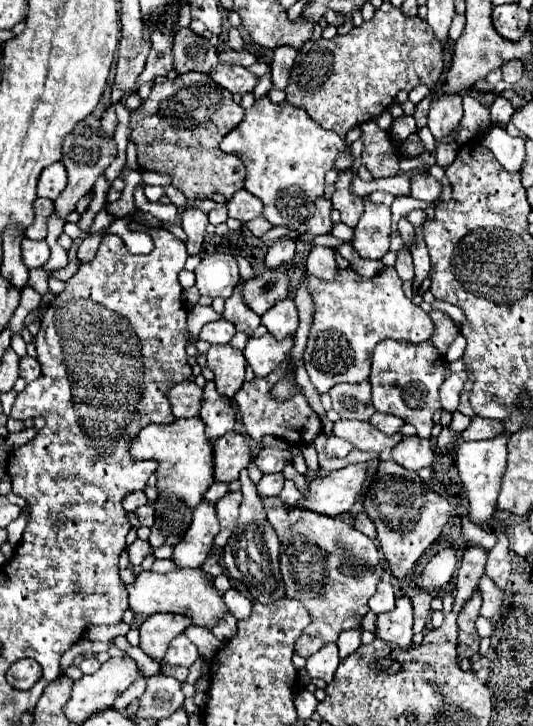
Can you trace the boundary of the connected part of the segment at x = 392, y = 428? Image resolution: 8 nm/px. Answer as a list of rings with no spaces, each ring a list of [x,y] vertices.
[[[374,412],[372,416],[370,416],[370,420],[368,420],[372,426],[376,426],[380,432],[384,432],[384,434],[388,434],[388,436],[392,436],[392,434],[396,434],[398,432],[398,428],[404,424],[402,420],[398,420],[396,416],[386,416],[386,414],[382,414],[382,412]]]

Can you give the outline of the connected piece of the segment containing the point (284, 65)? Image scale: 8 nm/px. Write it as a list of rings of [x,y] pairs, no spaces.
[[[282,46],[282,48],[274,50],[274,58],[272,58],[272,82],[274,82],[274,88],[280,88],[280,90],[286,88],[296,54],[298,54],[298,50],[292,48],[292,46]]]

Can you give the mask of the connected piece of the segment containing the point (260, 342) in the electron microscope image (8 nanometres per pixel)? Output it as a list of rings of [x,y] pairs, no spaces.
[[[264,334],[262,338],[250,338],[244,348],[244,356],[254,370],[254,376],[262,378],[276,370],[280,362],[286,360],[286,354],[290,352],[292,344],[292,338],[278,342],[272,334]]]

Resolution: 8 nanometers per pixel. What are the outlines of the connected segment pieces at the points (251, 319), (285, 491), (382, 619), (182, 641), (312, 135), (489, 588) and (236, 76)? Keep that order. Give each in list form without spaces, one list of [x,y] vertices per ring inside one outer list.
[[[240,280],[240,284],[234,288],[232,296],[226,298],[226,308],[224,308],[224,318],[230,320],[236,330],[244,330],[246,334],[252,334],[258,326],[260,326],[260,316],[254,314],[248,304],[242,298],[242,288],[244,288],[246,280]]]
[[[286,480],[284,488],[282,488],[282,492],[280,492],[280,498],[282,498],[286,504],[296,504],[296,502],[298,502],[298,496],[300,496],[300,492],[298,492],[296,484],[294,484],[292,480]]]
[[[408,596],[396,598],[396,608],[392,612],[378,614],[376,636],[388,642],[396,642],[400,648],[412,644],[412,602]]]
[[[182,634],[170,642],[170,648],[168,648],[166,656],[162,658],[162,662],[170,664],[170,666],[192,666],[198,660],[198,656],[200,654],[198,654],[196,646]]]
[[[262,96],[252,108],[244,110],[244,120],[224,136],[220,148],[242,158],[246,166],[244,188],[264,202],[262,216],[274,226],[300,230],[306,216],[314,212],[316,198],[324,194],[324,176],[332,170],[336,154],[348,150],[348,144],[336,132],[316,124],[306,110],[290,102],[274,104],[268,96]]]
[[[482,576],[480,584],[478,584],[478,592],[482,594],[482,608],[480,608],[480,614],[486,616],[486,618],[492,618],[498,608],[502,606],[502,600],[504,600],[504,592],[488,578],[488,576]]]
[[[218,62],[218,66],[208,72],[208,76],[212,76],[212,80],[222,84],[232,94],[252,92],[258,82],[258,76],[250,74],[246,68],[238,64],[224,64],[224,62]]]

